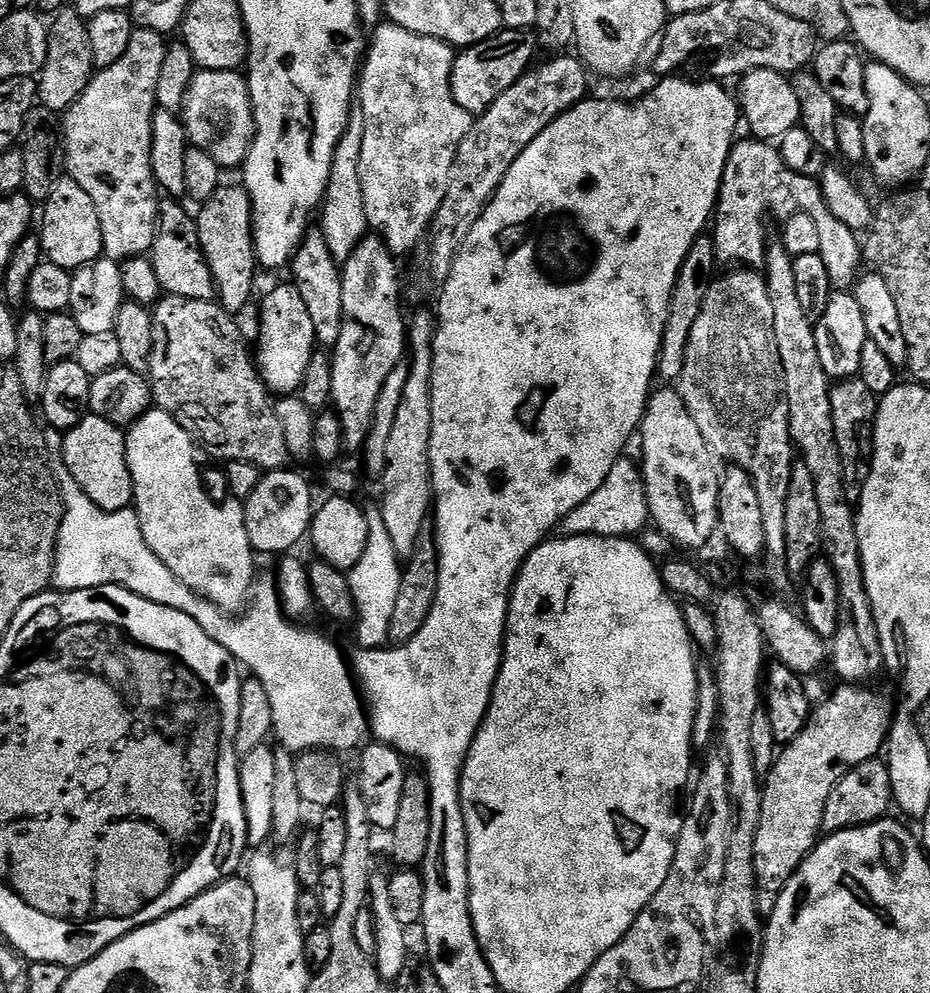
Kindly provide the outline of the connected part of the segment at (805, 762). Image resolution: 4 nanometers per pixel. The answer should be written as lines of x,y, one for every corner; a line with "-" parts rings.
847,682
829,700
824,700
812,709
812,717
806,722
802,734
794,738
794,742
783,745
779,749
774,766
766,773
766,783
762,794
762,822
758,830
758,838
754,838
754,870
756,871
756,887
763,895
760,898
761,913
770,914
776,905
776,897
780,895
786,882
802,866
818,843
824,826
826,802
830,798
830,790
842,779
847,769
858,766
867,760
875,760
885,751
888,732
892,729
894,719
894,700
875,692
872,686
861,686

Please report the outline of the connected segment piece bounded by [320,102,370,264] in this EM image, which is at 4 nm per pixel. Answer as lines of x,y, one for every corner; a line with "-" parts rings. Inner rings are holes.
358,102
353,103
351,114
348,116
347,130
339,139
335,148
334,162
331,164
330,182
327,184
327,194
320,210
322,214
321,236
339,264
348,260
350,254
360,245
369,233
368,219
364,206
365,198
362,195
360,174
362,141
365,133
365,114

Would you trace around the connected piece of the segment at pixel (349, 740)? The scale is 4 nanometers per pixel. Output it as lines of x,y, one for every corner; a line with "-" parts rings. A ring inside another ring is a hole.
62,458
53,459
52,472
60,483
64,498
64,521
60,527
60,537
56,543
56,571
54,584
59,591
73,592
83,588
97,588
107,584
121,584
134,594
146,598
150,602
158,602
162,606
170,606
174,610
182,610
182,614
190,614
245,669
248,668
253,677
260,680
270,696
270,707
273,710
273,728
279,747
293,754
311,752
313,750
331,750
336,754
348,752
351,748
361,747
360,739
369,731
370,721
362,703
358,685
350,671
349,661
340,653
340,648
328,636
320,632
311,632
308,628
299,628
284,615
284,606
280,603
280,594
276,581
271,575
261,575
254,584
254,599
245,607
241,616
221,612
206,598
202,598
190,586
173,577
172,571
146,546
146,538
142,538
140,517
135,511
103,512
74,482
66,462

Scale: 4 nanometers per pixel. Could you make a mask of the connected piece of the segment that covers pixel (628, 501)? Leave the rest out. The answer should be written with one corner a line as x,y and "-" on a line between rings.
627,458
614,462
606,482
582,502
566,518
561,520
558,528
564,536
623,536
635,537
649,527
648,495
644,485
644,473
641,465

